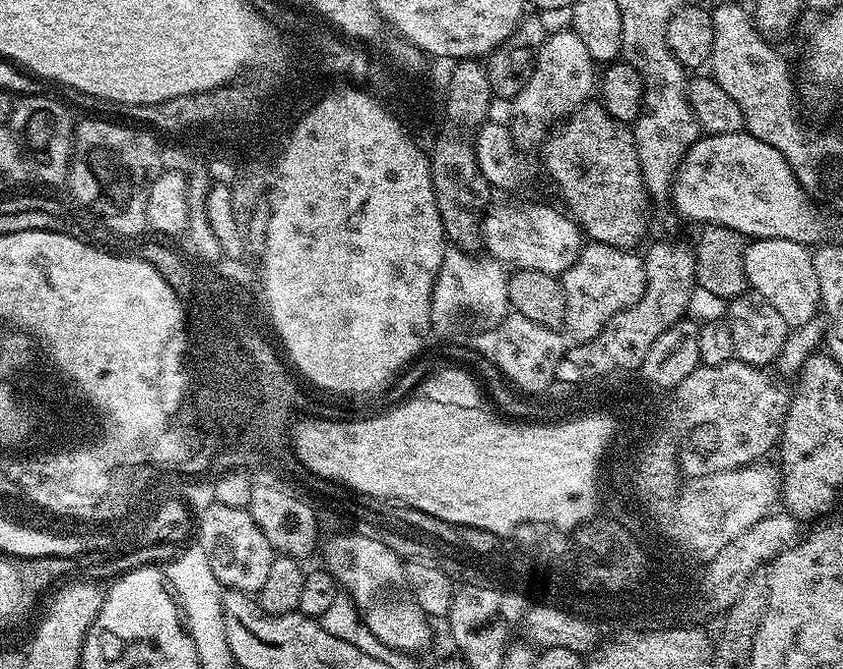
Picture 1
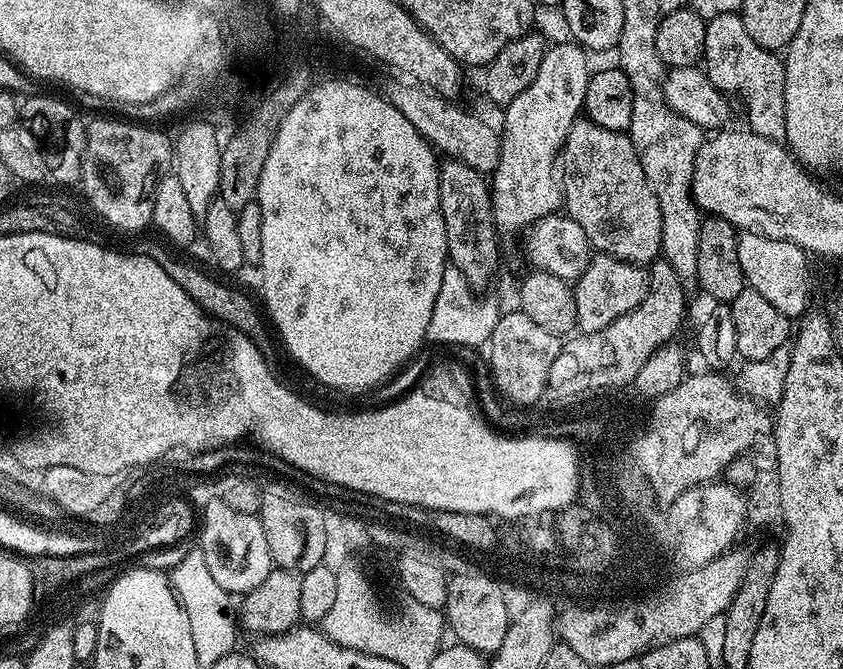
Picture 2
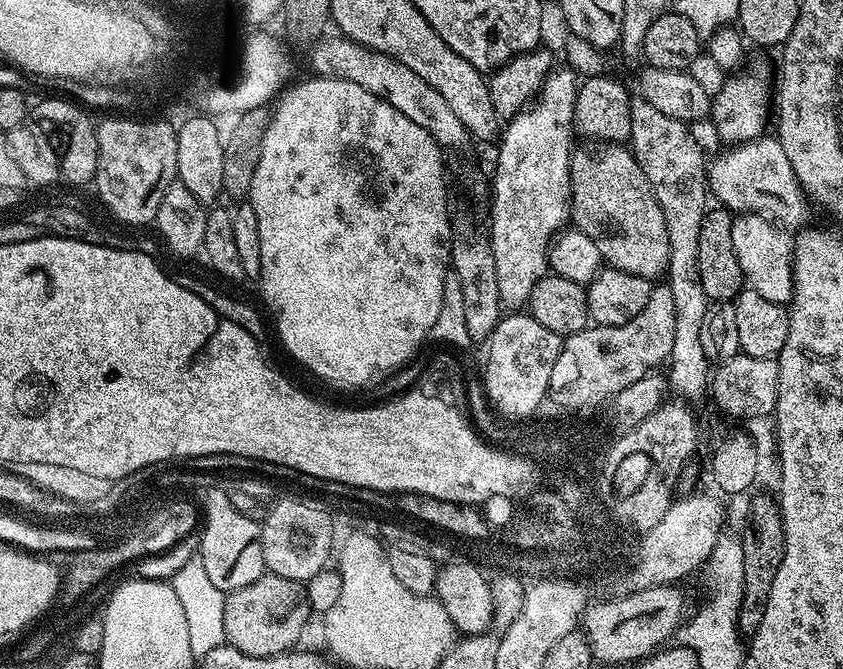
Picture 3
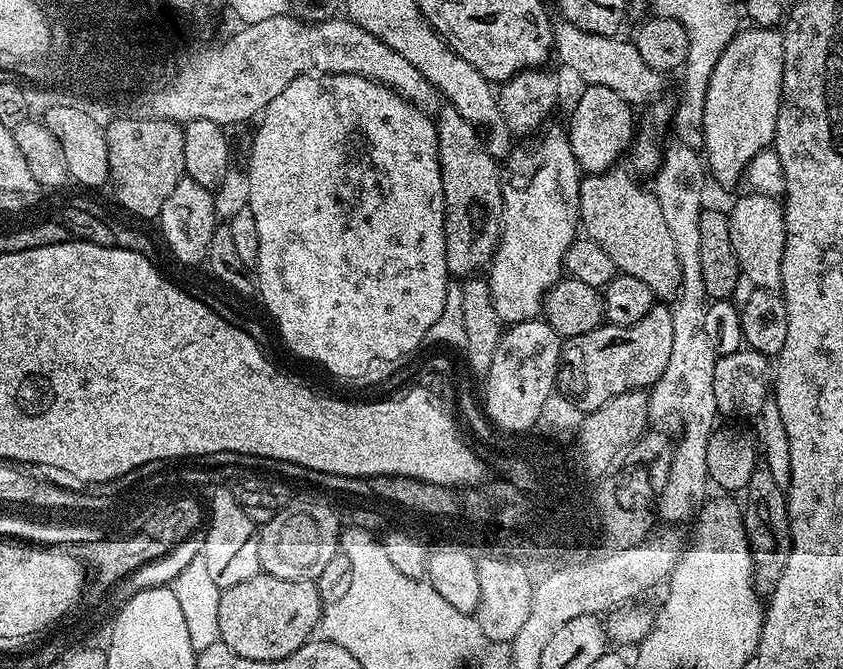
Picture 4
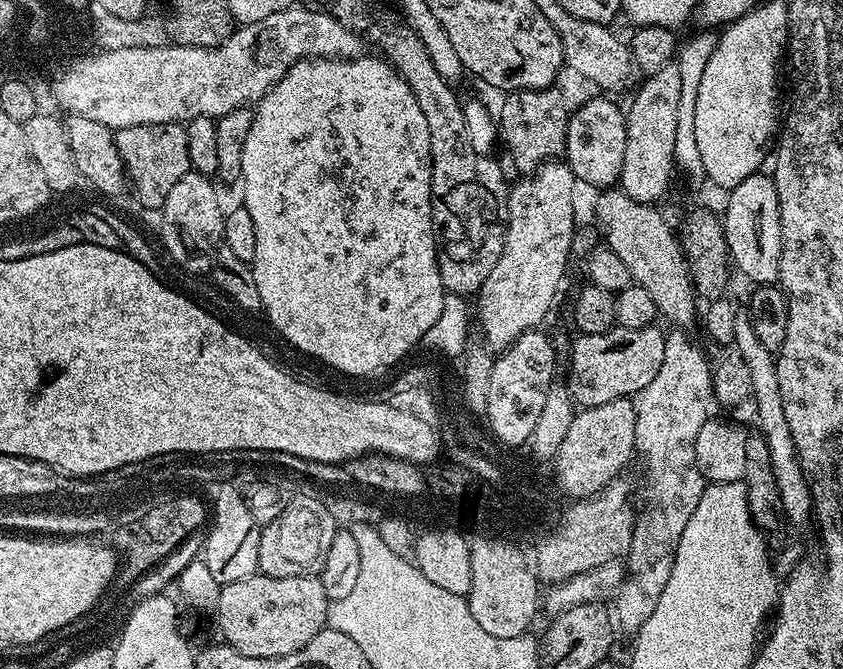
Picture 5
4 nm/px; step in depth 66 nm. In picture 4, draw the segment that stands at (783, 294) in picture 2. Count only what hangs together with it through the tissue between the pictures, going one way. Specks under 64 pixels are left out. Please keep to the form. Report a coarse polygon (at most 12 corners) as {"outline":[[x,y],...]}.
{"outline":[[755,190],[728,212],[743,279],[779,289],[784,210]]}

